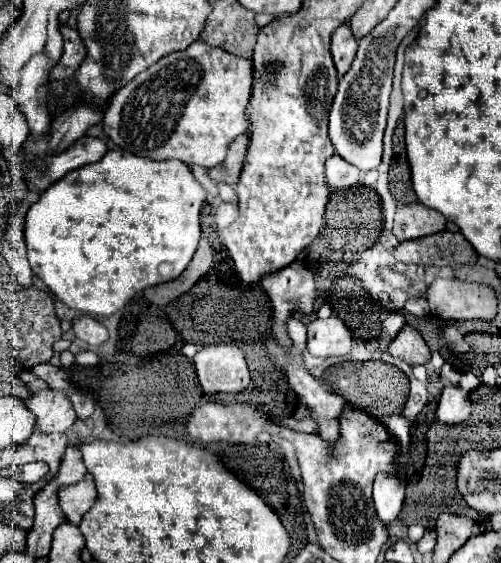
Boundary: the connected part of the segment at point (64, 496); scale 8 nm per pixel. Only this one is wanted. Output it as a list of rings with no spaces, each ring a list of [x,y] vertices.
[[[92,482],[92,488],[60,488],[58,498],[68,522],[80,524],[82,516],[96,502],[96,486]]]

